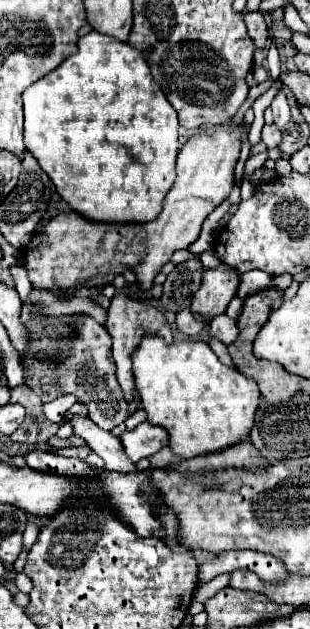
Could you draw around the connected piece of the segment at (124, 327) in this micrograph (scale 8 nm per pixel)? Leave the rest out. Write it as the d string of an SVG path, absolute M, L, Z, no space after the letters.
M125 285L113 299L111 299L111 307L109 307L109 317L105 323L105 329L109 331L111 339L113 339L113 359L117 365L117 379L119 385L125 393L125 397L133 399L133 371L131 371L131 353L135 351L137 343L141 341L143 333L149 335L161 335L169 341L173 341L173 333L171 333L171 325L167 323L165 315L161 311L157 311L155 307L151 307L149 303L143 303L139 299L129 297L129 285Z

